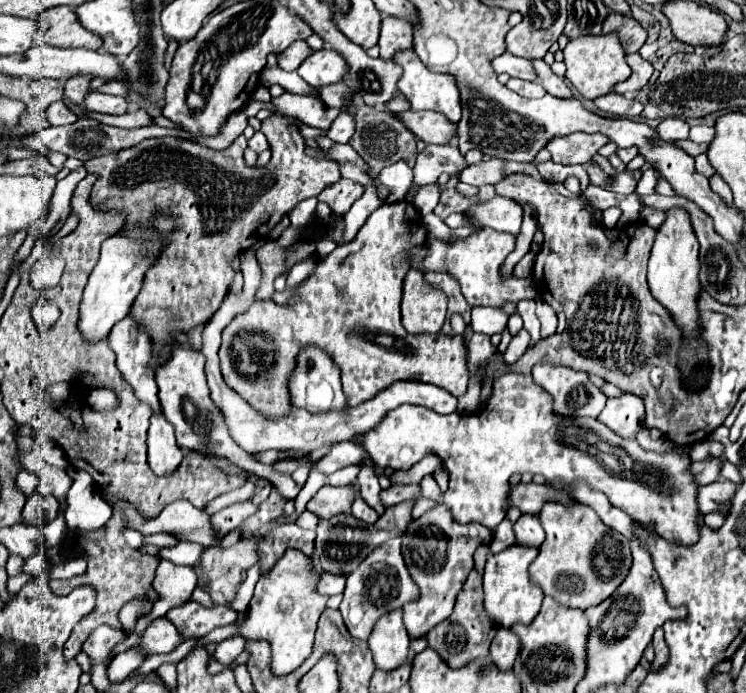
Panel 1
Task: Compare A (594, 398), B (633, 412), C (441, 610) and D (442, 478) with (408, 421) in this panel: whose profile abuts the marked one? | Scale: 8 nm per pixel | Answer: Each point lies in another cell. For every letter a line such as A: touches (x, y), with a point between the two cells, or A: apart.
A: touches (552, 402)
B: touches (613, 430)
C: touches (461, 522)
D: touches (448, 477)

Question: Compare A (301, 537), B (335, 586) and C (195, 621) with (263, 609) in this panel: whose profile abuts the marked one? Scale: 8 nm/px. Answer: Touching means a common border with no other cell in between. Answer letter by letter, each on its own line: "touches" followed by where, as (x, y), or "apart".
A: touches (282, 556)
B: touches (317, 590)
C: touches (227, 625)

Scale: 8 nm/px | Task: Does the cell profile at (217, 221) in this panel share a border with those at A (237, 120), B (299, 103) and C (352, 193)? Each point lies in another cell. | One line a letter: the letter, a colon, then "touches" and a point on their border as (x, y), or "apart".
A: touches (218, 150)
B: touches (288, 116)
C: touches (328, 185)

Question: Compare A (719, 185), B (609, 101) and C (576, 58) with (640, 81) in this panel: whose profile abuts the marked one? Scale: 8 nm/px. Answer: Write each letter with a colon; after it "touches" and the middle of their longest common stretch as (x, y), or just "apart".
A: apart
B: touches (622, 94)
C: touches (628, 77)

